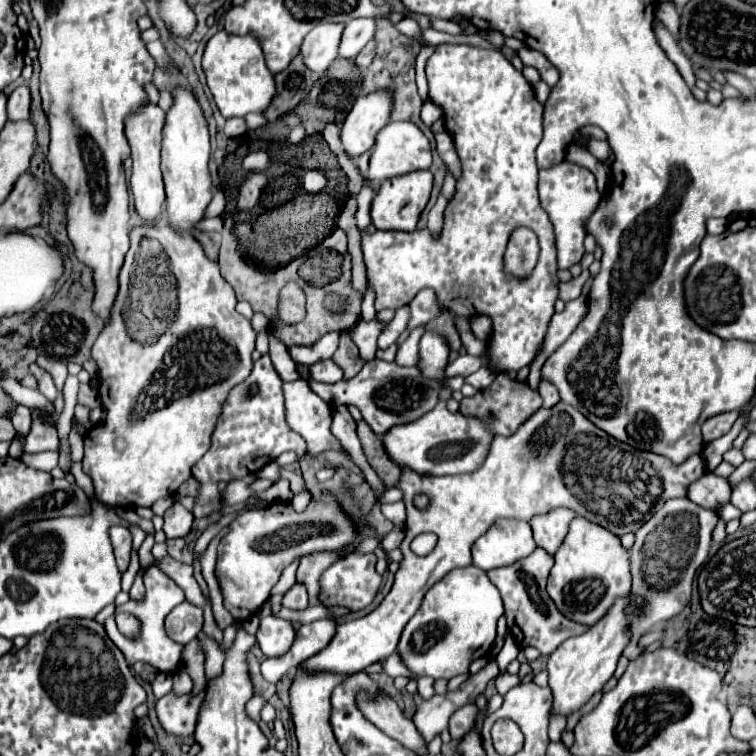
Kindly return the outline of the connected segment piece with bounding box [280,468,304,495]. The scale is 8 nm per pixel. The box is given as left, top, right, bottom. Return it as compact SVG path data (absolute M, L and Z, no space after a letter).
M283 468L280 469L280 475L281 478L285 478L290 481L290 489L292 489L292 493L294 493L294 495L298 495L298 493L302 493L302 491L304 491L304 479L302 479L302 475L288 473L288 471Z

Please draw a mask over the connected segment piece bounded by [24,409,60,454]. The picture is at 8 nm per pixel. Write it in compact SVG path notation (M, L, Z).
M32 409L32 417L34 417L34 423L32 423L32 429L26 437L26 443L24 446L25 453L36 453L45 451L46 449L52 449L52 451L58 451L60 447L60 439L58 439L58 433L54 427L42 423L38 419L38 413L44 413L42 409Z

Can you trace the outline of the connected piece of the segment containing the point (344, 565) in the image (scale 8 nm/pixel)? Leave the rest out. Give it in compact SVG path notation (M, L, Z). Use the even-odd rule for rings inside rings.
M352 551L348 557L332 563L320 577L320 593L318 599L324 607L346 607L356 611L356 607L368 607L376 593L380 591L382 577L376 573L376 555L374 553L356 553Z

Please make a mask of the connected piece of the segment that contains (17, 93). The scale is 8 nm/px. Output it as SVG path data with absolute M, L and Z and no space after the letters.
M20 85L8 97L8 119L20 121L20 119L26 119L28 115L30 115L30 87Z

